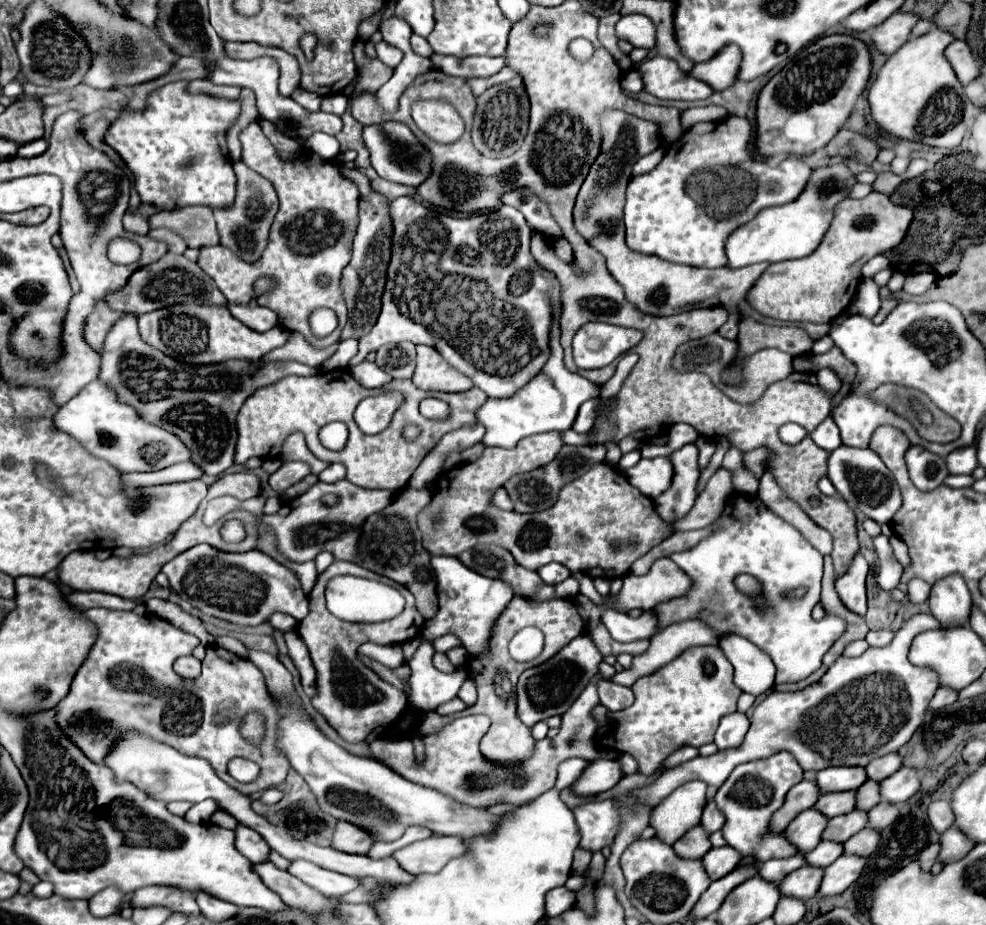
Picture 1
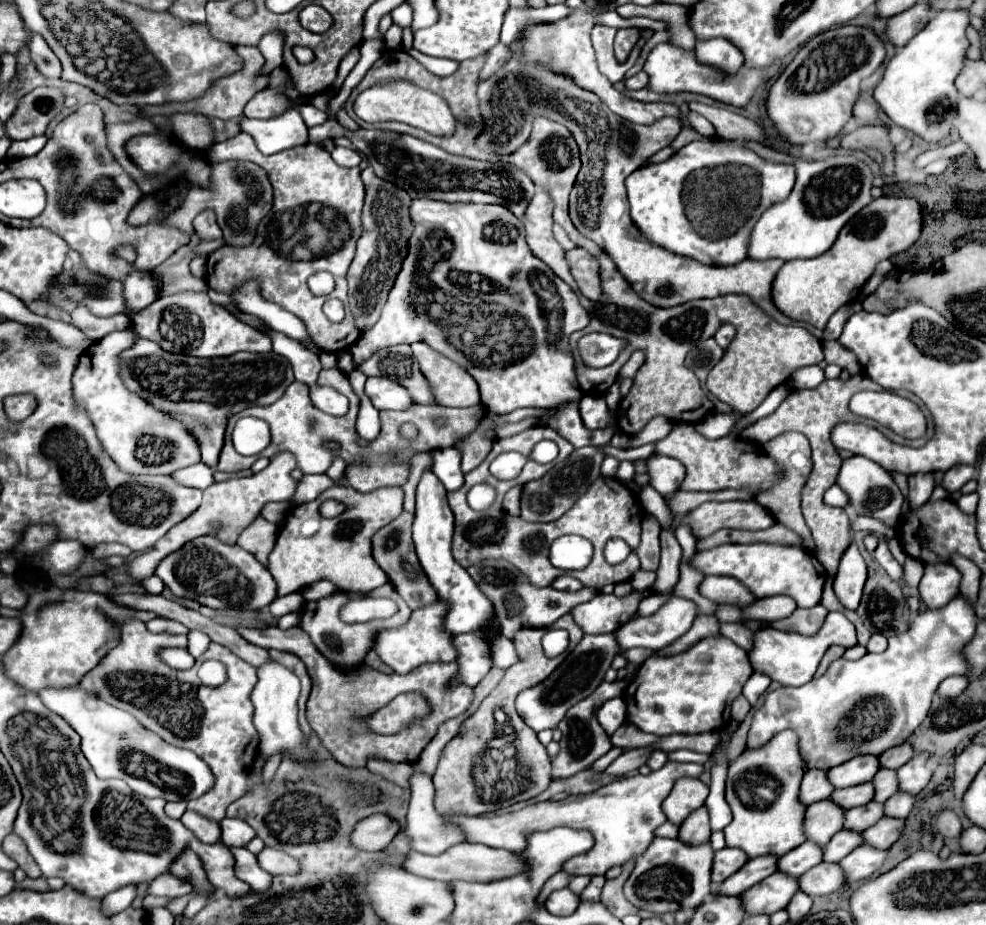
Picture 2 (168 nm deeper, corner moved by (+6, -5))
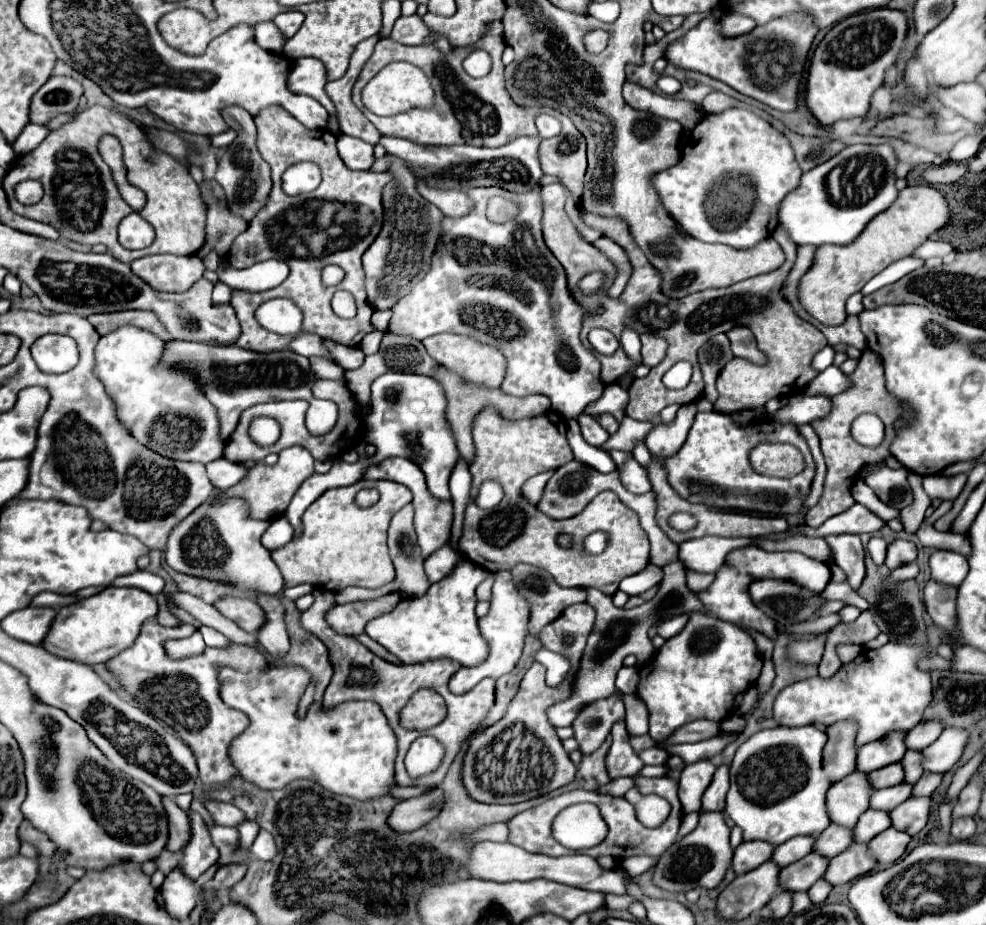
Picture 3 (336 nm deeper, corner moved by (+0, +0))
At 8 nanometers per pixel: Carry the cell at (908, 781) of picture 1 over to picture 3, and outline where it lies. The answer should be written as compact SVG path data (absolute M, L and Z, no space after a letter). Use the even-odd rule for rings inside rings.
M945 728L943 734L923 750L925 772L947 772L961 758L969 740L967 728Z

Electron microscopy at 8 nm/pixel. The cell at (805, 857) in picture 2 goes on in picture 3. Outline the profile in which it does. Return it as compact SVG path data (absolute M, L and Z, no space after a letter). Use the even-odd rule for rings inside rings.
M831 824L825 832L819 834L815 850L825 858L833 858L843 850L847 850L851 844L853 844L853 830L843 828L839 824Z

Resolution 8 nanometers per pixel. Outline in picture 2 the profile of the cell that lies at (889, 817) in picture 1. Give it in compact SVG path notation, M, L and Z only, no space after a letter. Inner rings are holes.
M895 793L893 797L889 797L889 801L883 803L883 813L885 817L897 817L897 819L905 819L911 811L915 803L913 795L907 793Z

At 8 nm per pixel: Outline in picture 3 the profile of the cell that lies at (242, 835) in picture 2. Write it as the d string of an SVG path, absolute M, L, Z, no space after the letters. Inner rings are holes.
M205 800L205 808L211 814L213 822L217 824L225 824L225 826L237 826L239 822L245 820L243 812L239 808L235 808L233 804L227 802L217 802L217 800Z

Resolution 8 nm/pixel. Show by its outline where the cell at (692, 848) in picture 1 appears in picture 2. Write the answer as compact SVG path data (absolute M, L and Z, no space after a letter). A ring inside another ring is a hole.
M705 807L693 811L687 821L679 829L679 841L685 841L687 845L703 845L709 841L711 829L709 829L709 815Z

